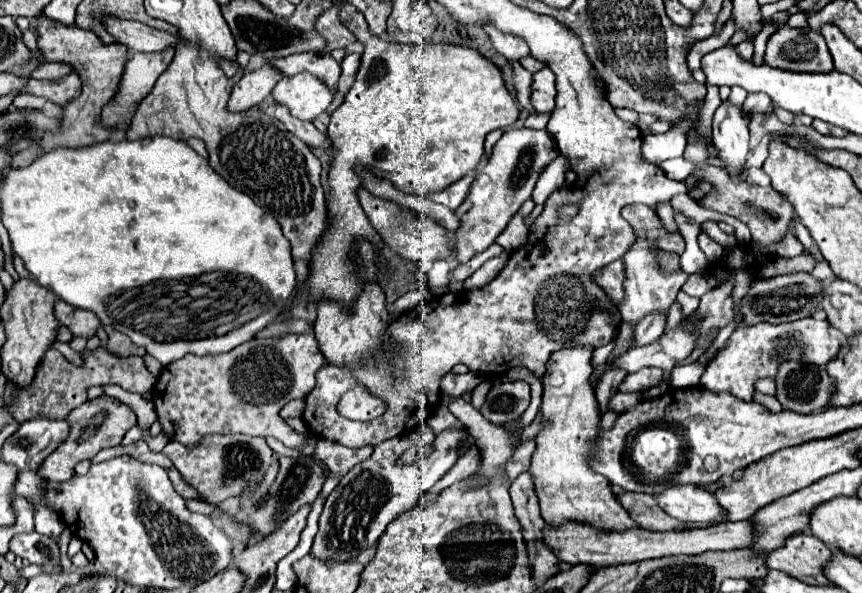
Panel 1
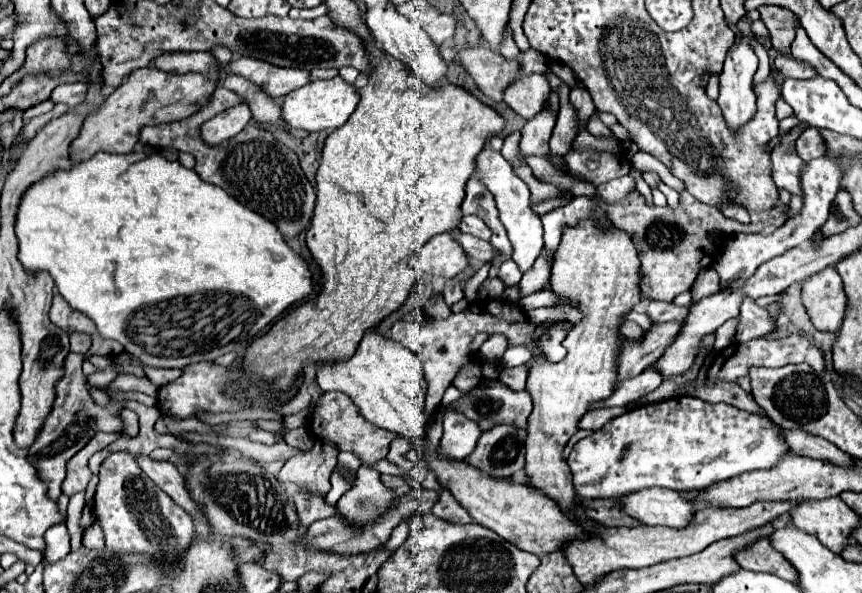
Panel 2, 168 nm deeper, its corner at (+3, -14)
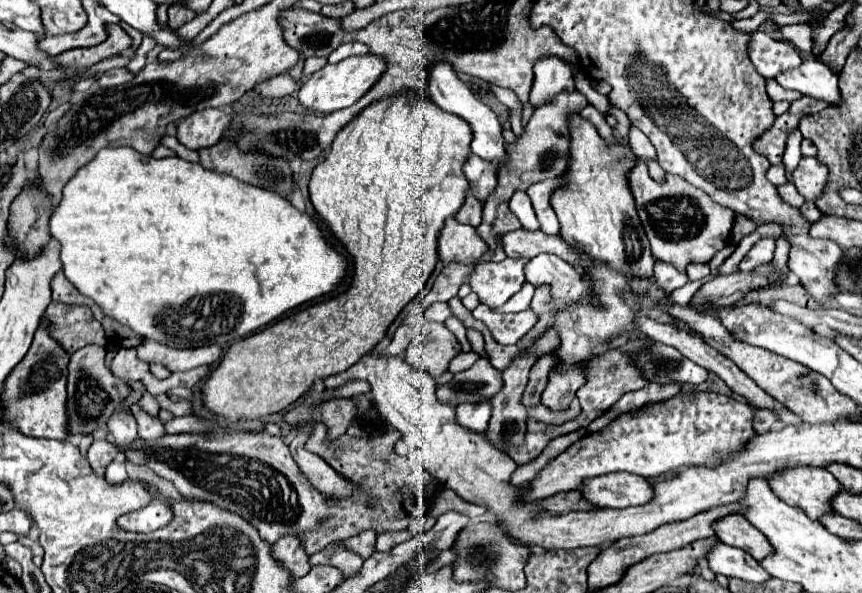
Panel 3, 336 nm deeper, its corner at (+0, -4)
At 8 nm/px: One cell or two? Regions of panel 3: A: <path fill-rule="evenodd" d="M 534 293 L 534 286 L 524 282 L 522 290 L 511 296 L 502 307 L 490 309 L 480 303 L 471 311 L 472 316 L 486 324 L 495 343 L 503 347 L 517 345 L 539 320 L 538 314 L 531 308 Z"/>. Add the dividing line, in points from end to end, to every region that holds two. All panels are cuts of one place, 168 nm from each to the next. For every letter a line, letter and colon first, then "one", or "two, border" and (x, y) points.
A: two, border (530, 307), (517, 312), (492, 311)

